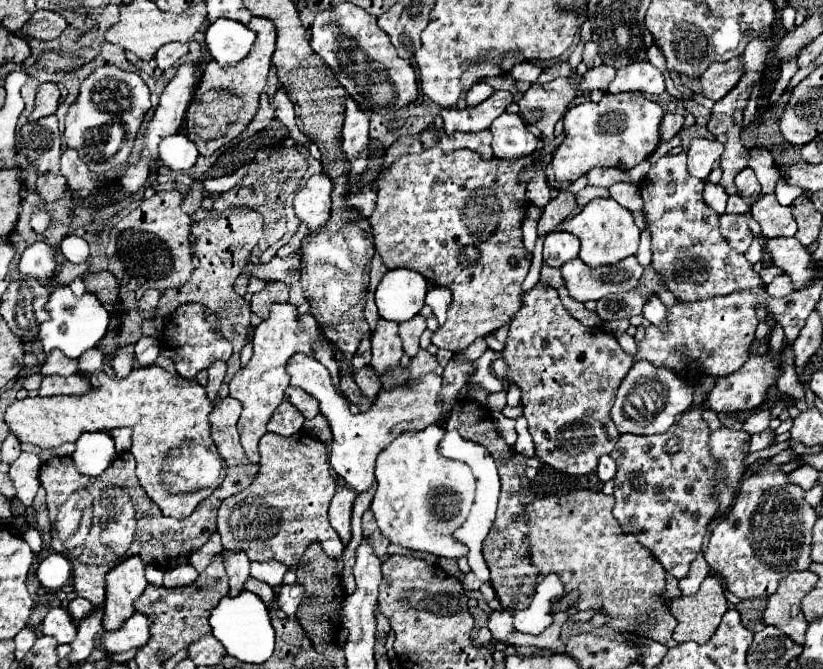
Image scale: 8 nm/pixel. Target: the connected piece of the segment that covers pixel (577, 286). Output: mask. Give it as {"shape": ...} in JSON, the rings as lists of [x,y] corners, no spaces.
{"shape":[[[627,257],[625,261],[619,261],[617,265],[609,265],[605,269],[589,269],[581,259],[573,259],[561,267],[561,273],[569,295],[585,303],[589,299],[597,301],[609,293],[637,289],[643,267],[635,257]]]}

